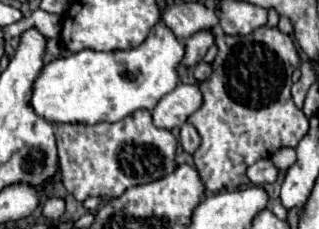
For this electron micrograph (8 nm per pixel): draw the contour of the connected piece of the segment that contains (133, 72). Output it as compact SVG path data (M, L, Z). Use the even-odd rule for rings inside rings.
M158 22L150 30L146 40L148 42L144 44L148 48L138 46L132 50L116 52L82 50L68 58L56 58L48 62L34 82L34 94L30 102L32 108L36 110L36 114L54 124L118 122L140 108L154 110L158 100L180 84L178 70L184 58L184 44L164 22ZM130 52L138 52L138 60L130 58Z

